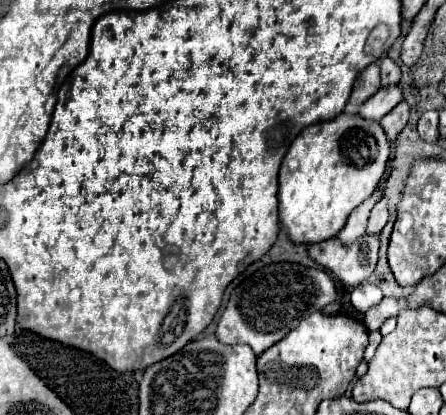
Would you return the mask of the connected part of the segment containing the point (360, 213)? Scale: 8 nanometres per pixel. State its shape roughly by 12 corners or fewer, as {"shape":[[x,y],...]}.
{"shape":[[385,181],[365,199],[339,231],[343,243],[353,243],[365,233],[369,213],[385,195]]}

